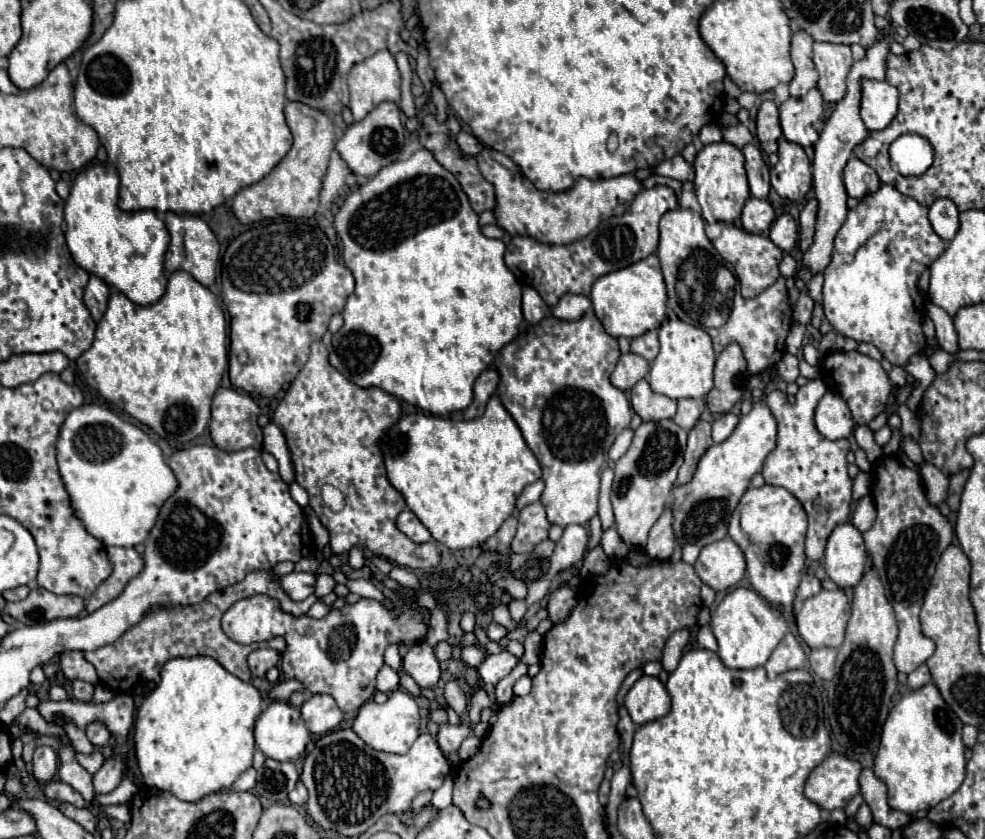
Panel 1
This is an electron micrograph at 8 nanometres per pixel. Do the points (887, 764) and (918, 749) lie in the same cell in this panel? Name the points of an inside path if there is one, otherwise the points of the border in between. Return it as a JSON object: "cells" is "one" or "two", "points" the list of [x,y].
{"cells":"one","points":[[884,761],[910,762]]}

